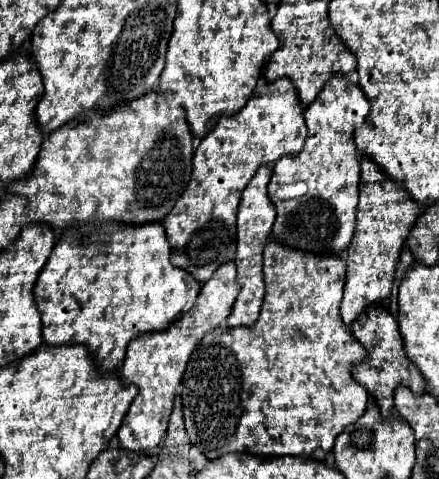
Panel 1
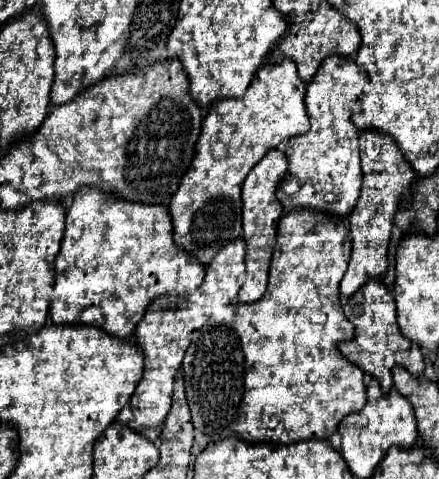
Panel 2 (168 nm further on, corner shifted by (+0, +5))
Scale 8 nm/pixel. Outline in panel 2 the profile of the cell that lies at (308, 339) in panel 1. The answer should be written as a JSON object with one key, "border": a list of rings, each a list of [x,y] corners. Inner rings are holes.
{"border":[[[300,209],[300,213],[286,213],[280,219],[278,241],[276,241],[272,263],[270,263],[270,279],[268,279],[266,293],[254,303],[234,305],[226,321],[218,321],[210,317],[194,333],[192,345],[188,347],[184,355],[182,371],[184,371],[184,381],[186,381],[186,397],[188,397],[188,405],[192,411],[192,425],[196,429],[206,433],[212,441],[218,441],[224,437],[238,437],[248,443],[296,443],[296,441],[306,441],[306,439],[330,439],[330,435],[336,431],[338,423],[346,415],[356,413],[356,409],[362,409],[362,405],[366,403],[364,371],[360,371],[360,367],[354,365],[352,361],[344,359],[344,355],[338,349],[340,341],[350,341],[354,337],[352,323],[342,313],[340,291],[338,291],[340,279],[348,267],[350,251],[352,251],[352,237],[350,237],[350,227],[346,221],[328,221],[328,217],[320,217],[320,213],[308,213],[308,209]]]}

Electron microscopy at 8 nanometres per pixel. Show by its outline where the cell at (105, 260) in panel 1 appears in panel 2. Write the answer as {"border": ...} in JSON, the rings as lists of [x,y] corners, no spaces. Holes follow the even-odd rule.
{"border":[[[80,189],[80,193],[76,193],[76,197],[72,199],[72,205],[66,213],[66,231],[64,231],[64,239],[60,245],[60,251],[56,255],[56,263],[54,263],[54,291],[52,291],[52,303],[50,303],[50,319],[52,323],[70,323],[70,325],[94,325],[104,329],[106,333],[118,335],[122,339],[132,337],[134,331],[134,321],[138,323],[144,317],[144,311],[148,309],[148,305],[160,297],[160,295],[190,295],[194,289],[200,287],[202,279],[204,279],[204,269],[200,265],[200,261],[196,261],[196,257],[188,257],[182,249],[176,249],[174,239],[172,239],[172,217],[168,213],[166,205],[136,205],[134,201],[116,201],[116,197],[104,197],[104,193],[96,193],[96,189]]]}

